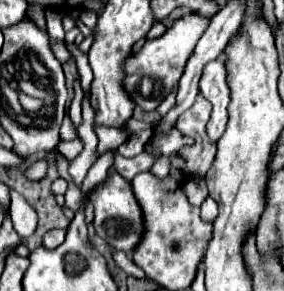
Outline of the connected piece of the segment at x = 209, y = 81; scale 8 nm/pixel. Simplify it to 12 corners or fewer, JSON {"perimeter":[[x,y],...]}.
{"perimeter":[[227,54],[205,66],[199,92],[213,106],[207,134],[217,142],[229,120]]}

